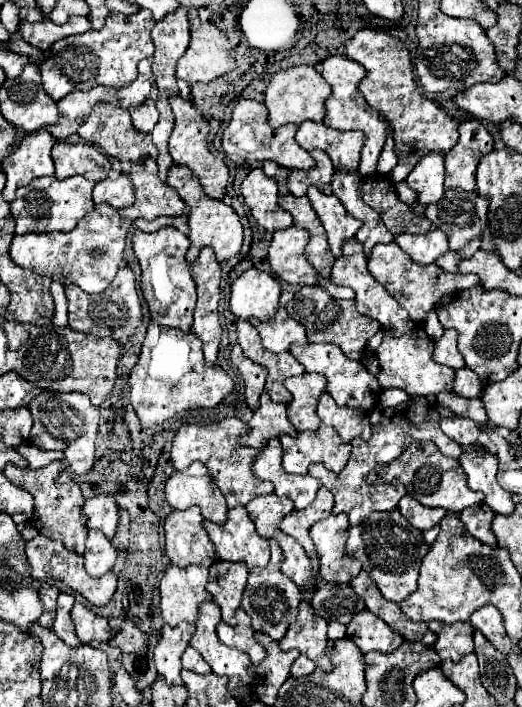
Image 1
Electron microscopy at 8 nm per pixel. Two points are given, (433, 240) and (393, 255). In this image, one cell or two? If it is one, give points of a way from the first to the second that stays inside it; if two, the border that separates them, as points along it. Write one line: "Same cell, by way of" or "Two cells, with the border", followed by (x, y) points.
Two cells, with the border (394, 241), (417, 264), (429, 265), (435, 263)

